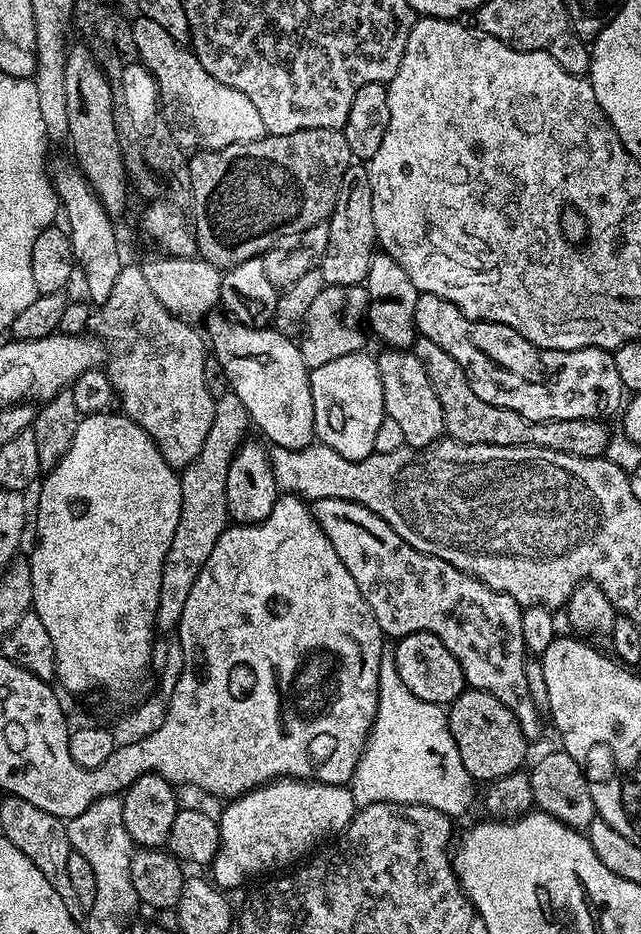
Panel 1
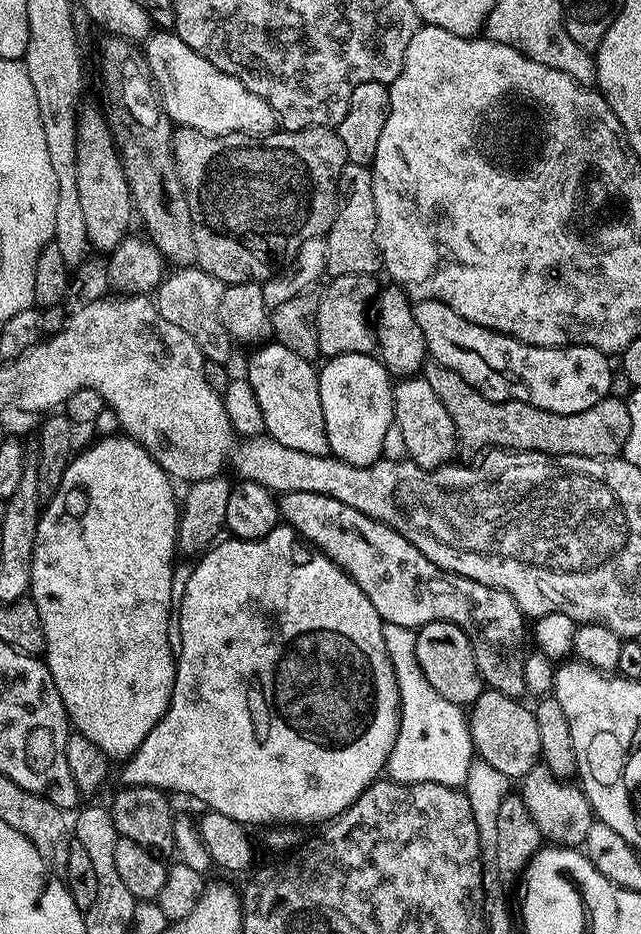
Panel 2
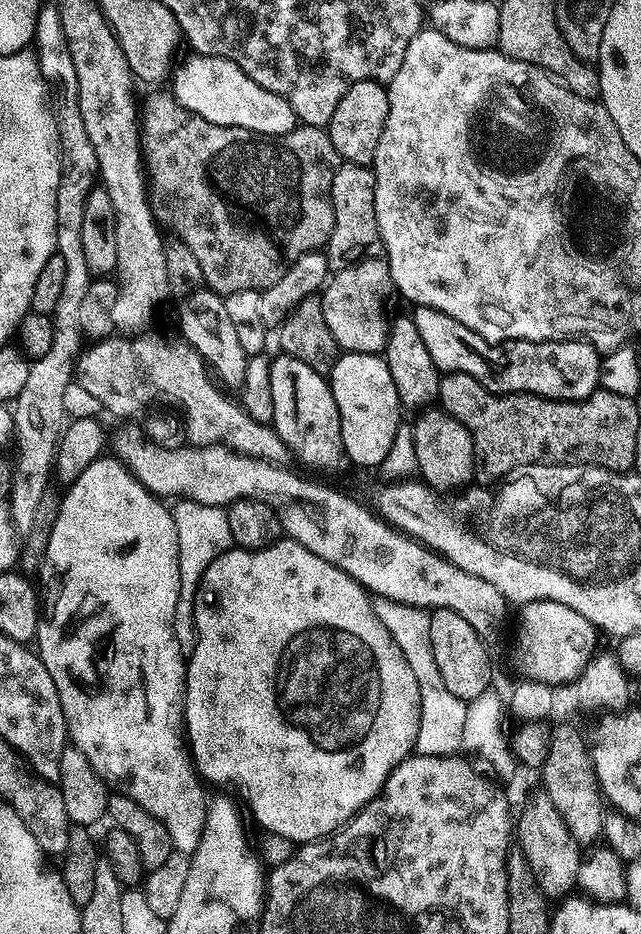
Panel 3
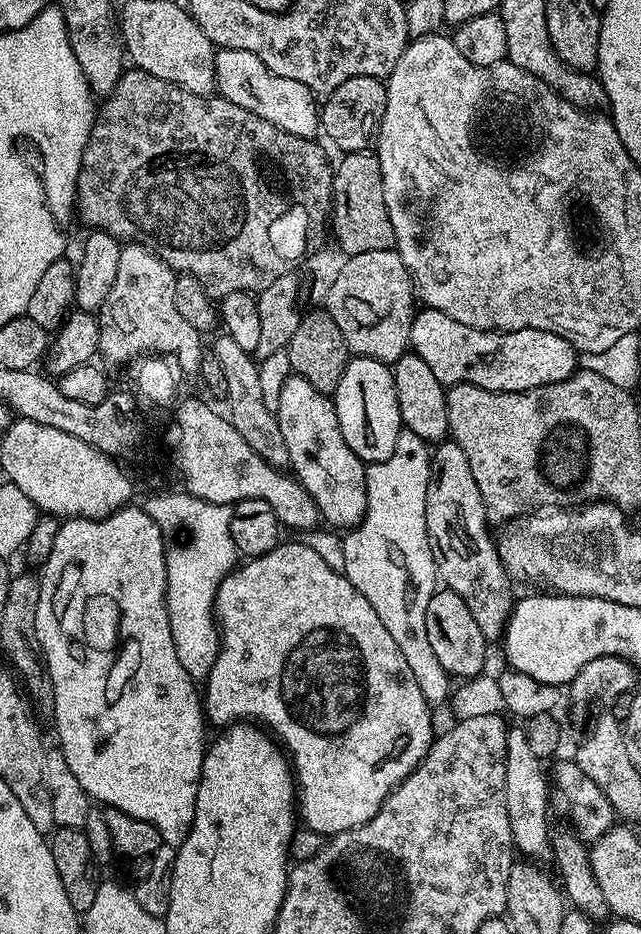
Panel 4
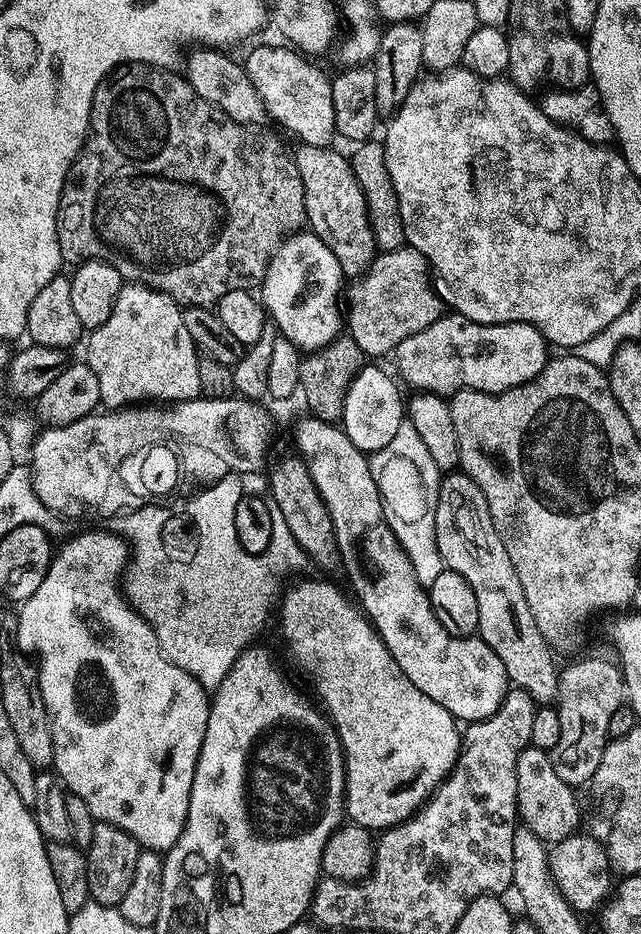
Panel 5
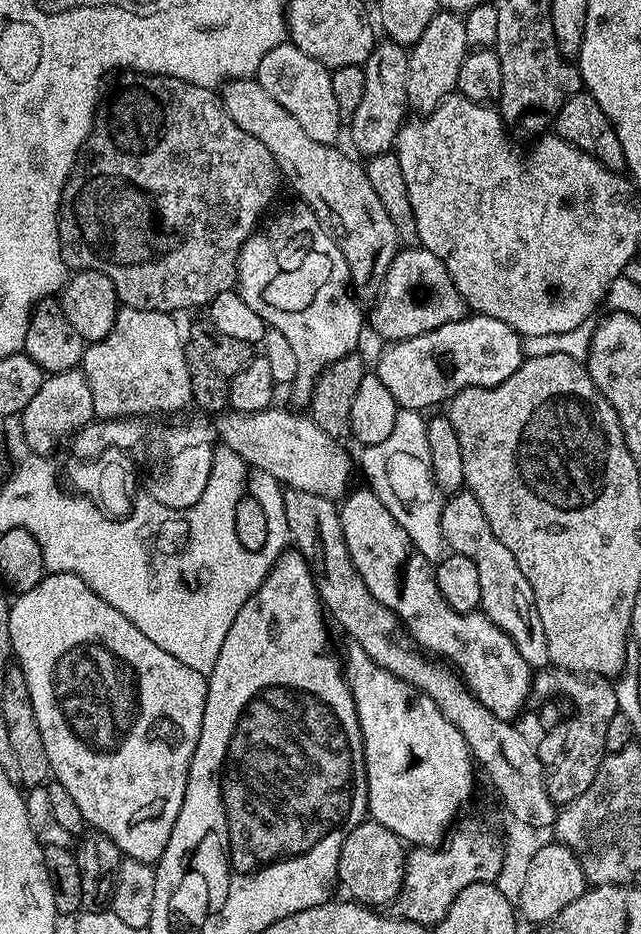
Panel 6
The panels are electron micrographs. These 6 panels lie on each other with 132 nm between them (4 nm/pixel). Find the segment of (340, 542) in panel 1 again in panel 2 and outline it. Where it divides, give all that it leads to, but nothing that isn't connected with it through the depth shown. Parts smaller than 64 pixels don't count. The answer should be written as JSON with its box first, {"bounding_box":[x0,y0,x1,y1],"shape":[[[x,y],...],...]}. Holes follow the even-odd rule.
{"bounding_box":[279,492,526,698],"shape":[[[286,492],[279,497],[280,515],[283,523],[296,531],[317,552],[328,556],[348,577],[355,582],[370,598],[374,610],[378,610],[385,624],[397,624],[403,628],[417,629],[431,620],[449,620],[457,624],[468,635],[472,649],[476,655],[476,665],[485,685],[491,691],[501,692],[517,698],[525,695],[522,666],[526,655],[524,648],[525,613],[501,588],[492,588],[477,580],[460,576],[456,572],[446,572],[439,568],[430,558],[422,555],[410,541],[402,538],[402,534],[387,528],[381,520],[370,518],[354,506],[346,506],[346,502],[338,502],[338,498],[330,498],[326,494],[310,494],[309,492]]]}

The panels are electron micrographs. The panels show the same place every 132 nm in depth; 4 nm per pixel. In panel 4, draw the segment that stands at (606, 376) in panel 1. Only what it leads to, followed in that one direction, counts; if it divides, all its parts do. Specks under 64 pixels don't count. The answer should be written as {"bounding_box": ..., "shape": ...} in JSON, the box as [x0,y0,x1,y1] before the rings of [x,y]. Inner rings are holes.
{"bounding_box":[410,306,578,392],"shape":[[[427,306],[421,307],[412,319],[410,348],[418,354],[418,358],[422,358],[422,362],[426,362],[426,366],[430,366],[438,382],[446,386],[473,384],[491,392],[525,392],[538,386],[562,382],[578,371],[576,348],[558,334],[533,328],[513,332],[483,332],[450,318],[450,314],[442,314],[442,310],[434,310]]]}

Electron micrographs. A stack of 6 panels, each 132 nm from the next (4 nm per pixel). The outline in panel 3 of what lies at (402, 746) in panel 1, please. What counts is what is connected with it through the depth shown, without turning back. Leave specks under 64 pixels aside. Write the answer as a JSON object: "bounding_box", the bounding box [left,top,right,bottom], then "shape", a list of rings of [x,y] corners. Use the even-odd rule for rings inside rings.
{"bounding_box":[375,602,469,756],"shape":[[[380,602],[375,605],[378,618],[390,630],[390,634],[398,642],[406,662],[410,662],[410,670],[414,670],[414,679],[418,681],[418,694],[420,695],[420,725],[415,751],[421,756],[451,756],[461,751],[462,726],[465,725],[466,710],[469,701],[450,694],[442,673],[438,670],[438,662],[434,662],[434,650],[430,646],[430,615],[423,608],[412,608],[409,604],[396,604],[393,602]]]}

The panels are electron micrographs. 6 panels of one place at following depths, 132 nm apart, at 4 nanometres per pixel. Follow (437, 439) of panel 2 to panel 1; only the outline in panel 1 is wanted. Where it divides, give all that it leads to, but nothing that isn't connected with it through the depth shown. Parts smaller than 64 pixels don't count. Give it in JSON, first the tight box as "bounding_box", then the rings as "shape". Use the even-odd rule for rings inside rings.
{"bounding_box":[376,347,445,450],"shape":[[[385,347],[384,353],[376,356],[378,374],[382,378],[382,398],[384,415],[394,418],[394,423],[402,430],[405,445],[417,450],[431,449],[431,444],[439,436],[445,435],[442,406],[438,403],[438,394],[426,378],[426,366],[411,350]]]}

